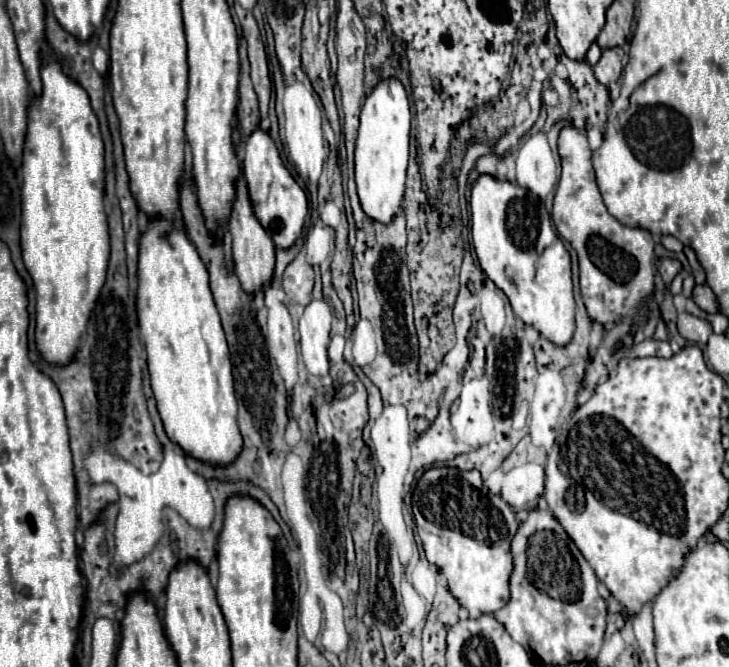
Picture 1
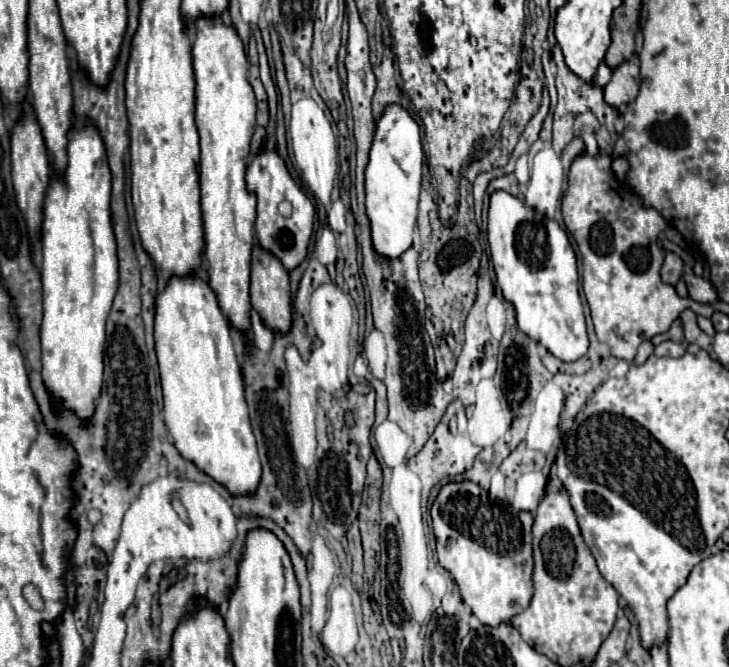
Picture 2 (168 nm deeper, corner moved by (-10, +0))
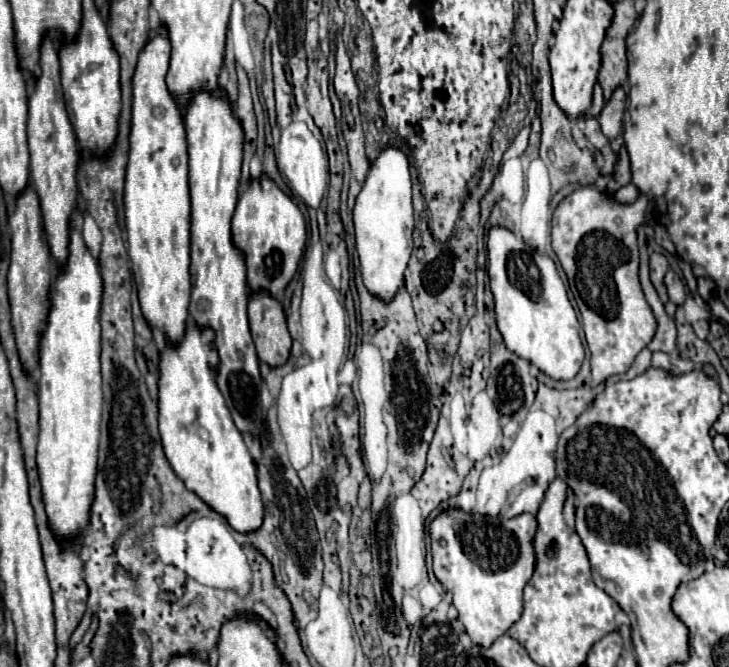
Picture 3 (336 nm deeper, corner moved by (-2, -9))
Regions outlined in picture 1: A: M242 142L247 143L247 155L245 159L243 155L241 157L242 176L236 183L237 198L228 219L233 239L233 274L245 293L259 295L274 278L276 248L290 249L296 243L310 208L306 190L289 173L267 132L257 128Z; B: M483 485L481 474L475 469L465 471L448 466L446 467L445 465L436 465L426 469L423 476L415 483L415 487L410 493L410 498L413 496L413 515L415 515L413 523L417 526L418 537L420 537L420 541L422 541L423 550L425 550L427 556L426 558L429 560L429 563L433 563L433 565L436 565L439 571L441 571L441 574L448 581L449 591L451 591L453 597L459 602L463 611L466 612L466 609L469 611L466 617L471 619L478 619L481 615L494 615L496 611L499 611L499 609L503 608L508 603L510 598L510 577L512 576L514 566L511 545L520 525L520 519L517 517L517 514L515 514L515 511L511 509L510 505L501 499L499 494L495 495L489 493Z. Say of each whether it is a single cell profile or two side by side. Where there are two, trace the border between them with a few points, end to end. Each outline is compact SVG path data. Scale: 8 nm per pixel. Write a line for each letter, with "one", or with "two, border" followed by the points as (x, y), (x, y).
A: two, border (242, 175), (254, 216), (276, 247)
B: one

